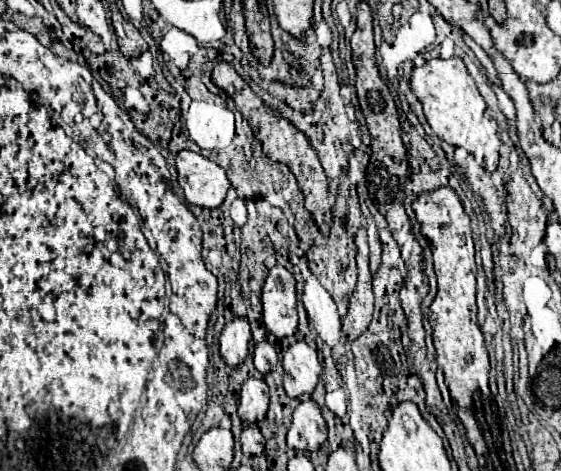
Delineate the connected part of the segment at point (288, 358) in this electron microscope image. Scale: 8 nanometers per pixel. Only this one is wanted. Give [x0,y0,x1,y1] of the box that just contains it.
[282,340,322,398]

